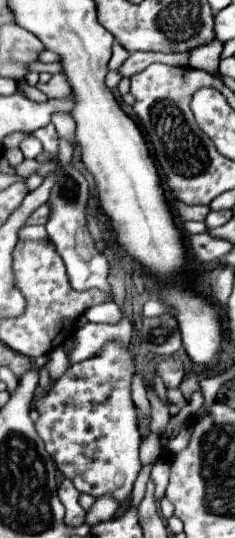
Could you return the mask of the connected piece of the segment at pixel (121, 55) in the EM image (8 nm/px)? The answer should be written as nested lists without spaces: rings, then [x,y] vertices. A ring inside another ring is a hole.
[[[115,43],[112,48],[112,56],[108,63],[108,68],[111,71],[117,71],[117,67],[129,57],[129,51],[123,49],[119,43]]]

